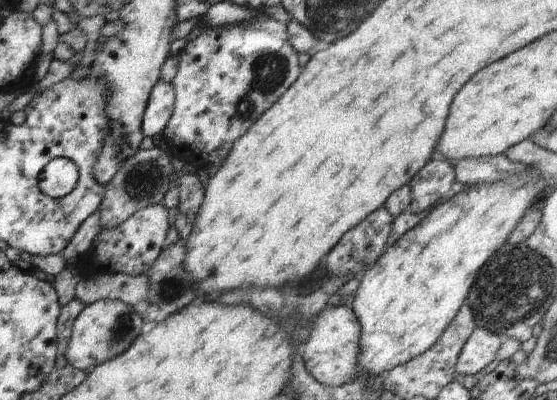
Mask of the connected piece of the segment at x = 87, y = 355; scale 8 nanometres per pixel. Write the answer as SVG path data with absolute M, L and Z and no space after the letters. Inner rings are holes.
M103 299L84 306L72 326L64 359L76 369L86 371L123 354L141 334L143 321L134 308L122 300Z

